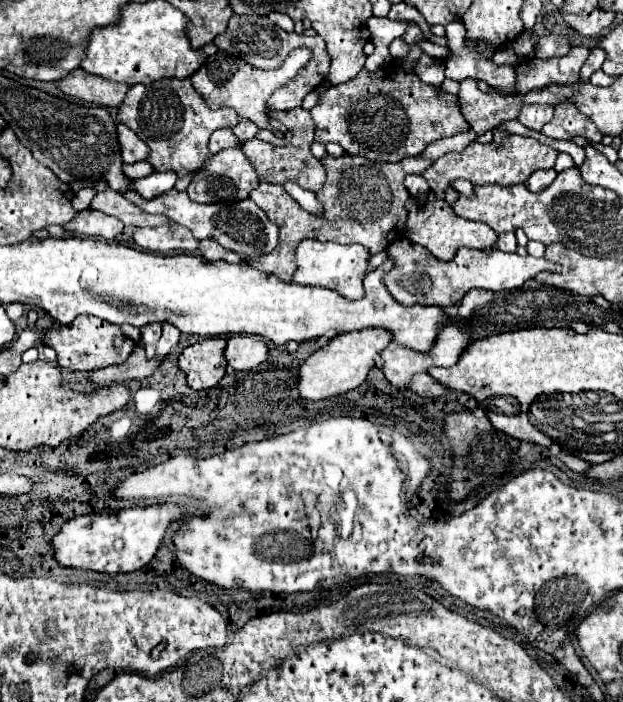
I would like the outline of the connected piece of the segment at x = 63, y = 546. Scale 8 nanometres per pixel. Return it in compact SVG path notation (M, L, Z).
M156 504L148 508L130 508L118 514L88 514L68 520L62 530L52 538L54 560L66 568L92 570L92 572L134 572L146 566L158 552L166 534L166 526L182 518L186 510L176 504Z

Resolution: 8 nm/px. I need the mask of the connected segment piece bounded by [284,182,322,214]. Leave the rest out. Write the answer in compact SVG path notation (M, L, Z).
M294 182L284 184L284 188L286 188L286 192L288 192L304 210L308 210L308 212L312 212L312 214L322 214L322 208L320 208L320 204L318 204L314 192L306 192L306 190L302 190L300 186L296 186Z

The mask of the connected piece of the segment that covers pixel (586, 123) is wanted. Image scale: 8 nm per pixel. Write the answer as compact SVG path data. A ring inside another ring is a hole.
M560 104L554 108L554 118L540 130L554 140L570 140L572 136L584 136L588 142L598 144L602 134L592 120L582 116L574 104Z

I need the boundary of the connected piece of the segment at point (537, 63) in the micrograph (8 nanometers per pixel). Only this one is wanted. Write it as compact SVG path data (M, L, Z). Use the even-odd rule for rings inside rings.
M572 48L566 56L552 60L522 60L516 64L516 90L520 94L544 88L548 84L576 84L580 80L580 68L588 58L590 48Z

